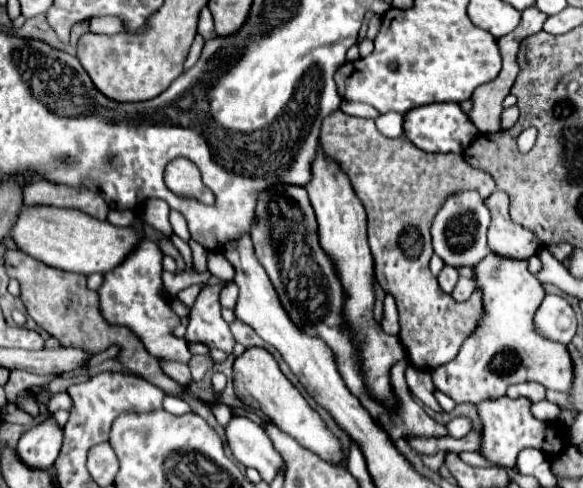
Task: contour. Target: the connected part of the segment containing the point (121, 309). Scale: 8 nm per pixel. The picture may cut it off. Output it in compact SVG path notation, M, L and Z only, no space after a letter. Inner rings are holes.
M144 238L136 249L116 267L104 274L104 283L98 289L100 307L106 321L130 327L144 347L158 359L170 361L190 361L190 351L184 339L172 335L172 329L180 325L180 319L170 311L168 301L162 297L162 259L163 253L156 243Z

